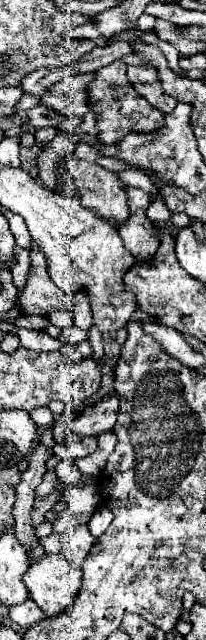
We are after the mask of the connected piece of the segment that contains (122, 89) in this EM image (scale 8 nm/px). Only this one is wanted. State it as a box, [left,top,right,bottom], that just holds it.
[89,62,163,144]

